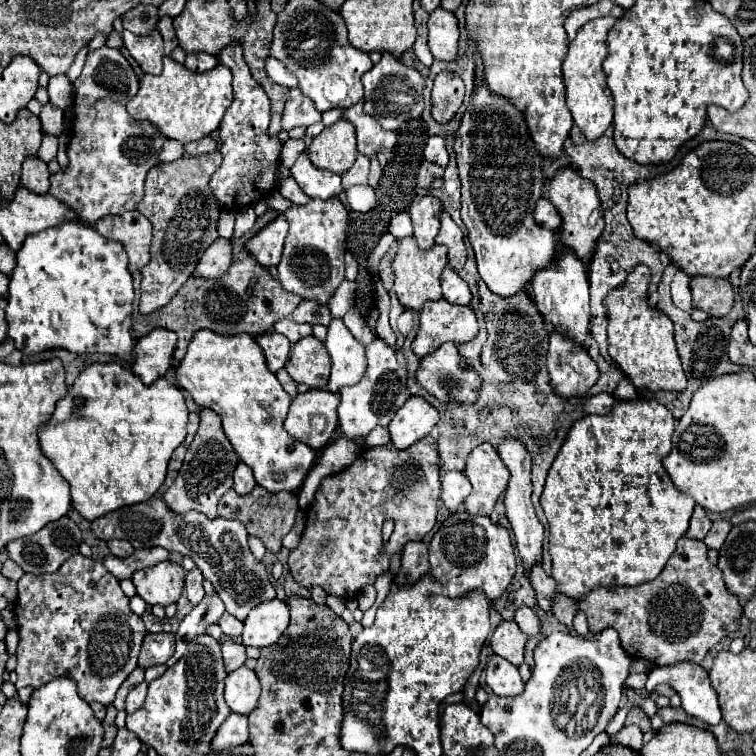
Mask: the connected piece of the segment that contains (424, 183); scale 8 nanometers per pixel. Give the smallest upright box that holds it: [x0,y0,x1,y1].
[416,160,444,188]

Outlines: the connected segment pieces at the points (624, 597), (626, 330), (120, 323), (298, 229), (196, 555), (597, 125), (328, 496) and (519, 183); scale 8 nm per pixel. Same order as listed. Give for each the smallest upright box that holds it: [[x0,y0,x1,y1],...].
[[578,536,742,666],[606,264,686,392],[6,224,136,368],[278,198,348,304],[92,498,276,608],[562,16,618,140],[288,436,438,600],[454,84,556,298]]

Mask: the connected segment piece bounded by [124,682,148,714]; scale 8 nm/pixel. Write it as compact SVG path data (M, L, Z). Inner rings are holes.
M142 682L142 684L138 684L136 688L132 688L130 690L130 694L126 696L126 714L130 714L130 712L134 712L134 710L138 710L142 704L144 704L144 698L146 698L146 688L148 688L148 684L146 682Z

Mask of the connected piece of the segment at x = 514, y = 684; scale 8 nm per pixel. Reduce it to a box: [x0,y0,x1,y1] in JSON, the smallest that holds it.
[486,656,524,696]

